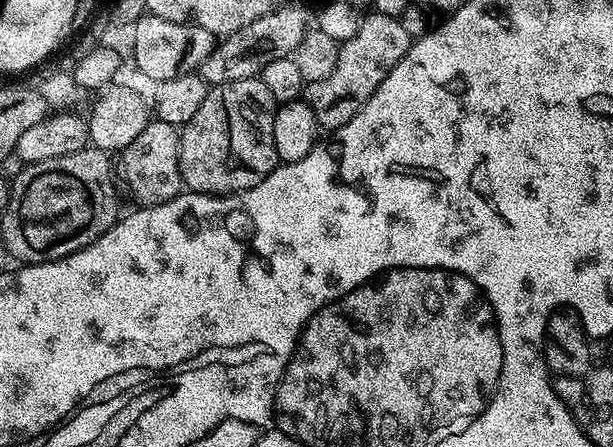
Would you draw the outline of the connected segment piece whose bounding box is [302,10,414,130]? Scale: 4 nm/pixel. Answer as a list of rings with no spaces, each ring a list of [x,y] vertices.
[[[372,10],[361,19],[358,34],[354,38],[343,41],[338,50],[338,66],[334,66],[330,78],[322,78],[322,82],[307,82],[304,85],[304,101],[314,110],[317,125],[321,129],[335,130],[341,128],[371,96],[382,86],[386,74],[402,62],[409,48],[414,43],[414,36],[408,33],[403,19],[387,16]]]

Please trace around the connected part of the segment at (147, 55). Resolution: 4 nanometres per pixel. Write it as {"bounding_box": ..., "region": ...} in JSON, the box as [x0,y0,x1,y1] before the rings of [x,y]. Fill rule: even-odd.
{"bounding_box":[130,15,218,81],"region":[[[144,15],[131,25],[130,31],[132,31],[131,63],[147,77],[158,81],[195,73],[200,63],[211,54],[218,43],[217,37],[212,36],[210,30],[206,30],[200,24],[166,22],[166,18],[157,16]]]}

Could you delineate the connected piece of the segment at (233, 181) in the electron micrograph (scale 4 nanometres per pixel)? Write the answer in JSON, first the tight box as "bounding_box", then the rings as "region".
{"bounding_box":[180,76,281,196],"region":[[[255,76],[209,87],[206,102],[180,132],[184,188],[204,196],[232,196],[258,186],[281,163],[274,150],[275,98]]]}

